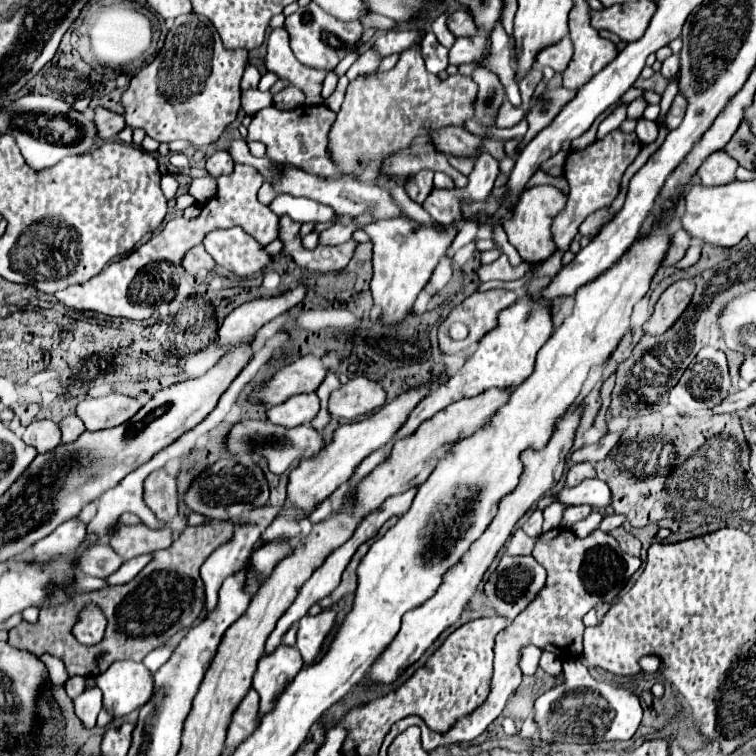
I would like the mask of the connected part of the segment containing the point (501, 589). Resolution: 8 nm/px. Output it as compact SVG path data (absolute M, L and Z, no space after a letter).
M504 555L496 571L486 581L484 589L486 589L488 601L494 605L498 615L514 619L518 617L518 613L522 613L522 609L530 605L530 601L534 601L534 597L538 597L544 583L546 583L546 569L532 555L516 555L516 557Z

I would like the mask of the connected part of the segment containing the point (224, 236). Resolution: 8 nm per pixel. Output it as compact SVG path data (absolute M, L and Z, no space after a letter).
M216 229L204 237L206 251L214 261L238 277L250 277L272 265L266 245L258 245L244 229Z

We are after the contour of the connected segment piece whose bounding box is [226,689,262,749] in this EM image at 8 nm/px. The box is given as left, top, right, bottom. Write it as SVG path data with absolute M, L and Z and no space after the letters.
M250 689L232 717L232 723L226 735L226 747L236 749L242 741L246 741L254 733L254 729L258 729L260 721L262 721L262 715L258 715L258 693Z

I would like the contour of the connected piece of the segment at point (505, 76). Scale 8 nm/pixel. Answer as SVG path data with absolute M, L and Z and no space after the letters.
M498 21L490 33L490 41L492 41L492 49L488 53L488 57L484 59L484 63L476 65L476 63L466 63L460 65L460 73L462 75L470 75L474 69L484 67L490 69L492 73L496 73L500 77L500 83L506 89L506 97L512 105L522 105L520 99L520 91L518 85L514 81L514 67L512 67L512 45L510 45L510 37L502 27L502 21Z

